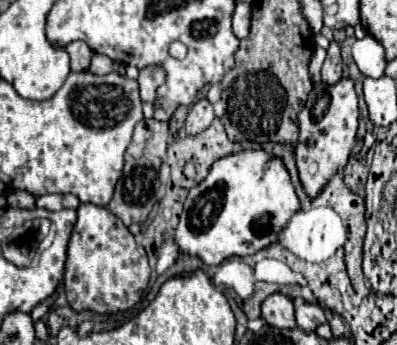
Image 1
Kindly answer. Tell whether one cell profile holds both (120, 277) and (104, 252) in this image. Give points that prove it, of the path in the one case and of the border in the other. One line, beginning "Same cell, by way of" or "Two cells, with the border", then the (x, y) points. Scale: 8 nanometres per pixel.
Same cell, by way of (118, 270)

